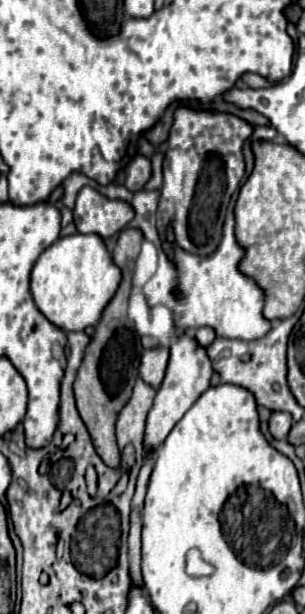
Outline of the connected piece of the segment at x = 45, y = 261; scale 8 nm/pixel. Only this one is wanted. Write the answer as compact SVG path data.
M70 234L58 238L36 260L30 274L30 292L38 310L64 332L94 326L120 284L120 268L112 262L98 234Z

